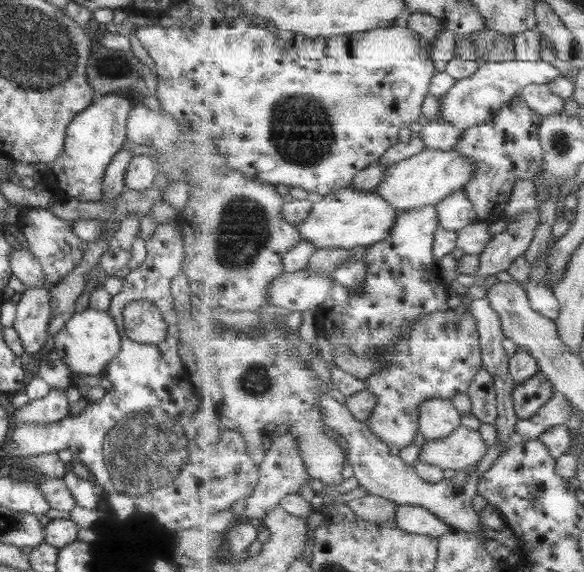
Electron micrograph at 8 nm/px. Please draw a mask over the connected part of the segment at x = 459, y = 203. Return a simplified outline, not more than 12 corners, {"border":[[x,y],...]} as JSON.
{"border":[[465,191],[435,205],[440,226],[458,232],[478,212]]}

